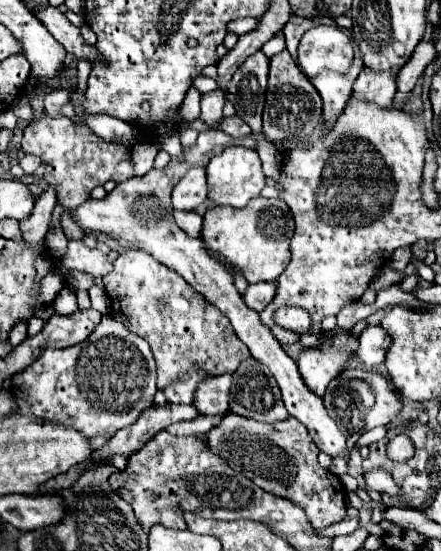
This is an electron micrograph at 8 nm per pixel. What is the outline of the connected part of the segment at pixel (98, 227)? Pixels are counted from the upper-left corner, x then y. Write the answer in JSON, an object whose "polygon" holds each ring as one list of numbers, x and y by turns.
{"polygon":[[205,130,197,136,197,142,191,148,183,148,183,160,171,158,167,168,163,168,163,170,153,168,145,176,125,180,125,182,117,184,113,188,113,192,107,192,107,196,103,200,83,202,81,206,77,206,73,210,73,220,79,228,83,228,85,234,95,236,97,242,101,246,107,246,111,252,123,254,123,250,131,250,131,248,141,248,141,250,149,252,161,264,165,264,167,268,181,274,201,296,205,296,205,300,209,304,217,306,231,320,231,324,235,328,235,334,249,348,251,356,257,358,259,362,263,362,265,366,269,366,269,370,273,372,273,376,275,376,275,380,281,388,281,396,283,396,283,402,285,402,285,408,289,410,289,414,307,426,309,434,313,436,313,440,315,440,315,444,321,452,335,458,335,456,341,454,341,450,345,450,345,436,337,428,335,420,327,414,327,410,323,406,323,400,317,398,303,384,295,360,285,354,281,344,273,338,271,330,261,322,259,312,249,310,245,306,245,300,237,292,237,288,233,284,233,276,225,270,225,266,207,254,207,250,203,246,203,240,189,238,183,230,179,230,175,226,175,220,173,220,171,190,179,182,179,178,185,176,185,170,189,170,193,166,205,168,209,164,209,160,215,154,221,154,227,146,257,148,259,138,265,140,263,132,259,136,249,134,249,136,233,138,233,136,229,136,221,130]]}

